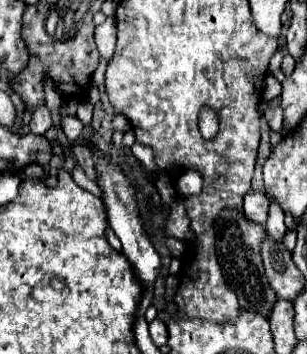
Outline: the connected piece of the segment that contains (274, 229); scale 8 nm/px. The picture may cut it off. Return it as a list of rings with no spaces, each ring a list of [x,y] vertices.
[[[271,203],[269,219],[267,219],[265,229],[267,229],[267,235],[269,235],[271,241],[275,241],[275,243],[283,241],[283,237],[285,237],[285,233],[287,233],[287,227],[285,227],[285,223],[283,223],[283,211],[281,211],[281,207],[277,207],[277,205]]]

